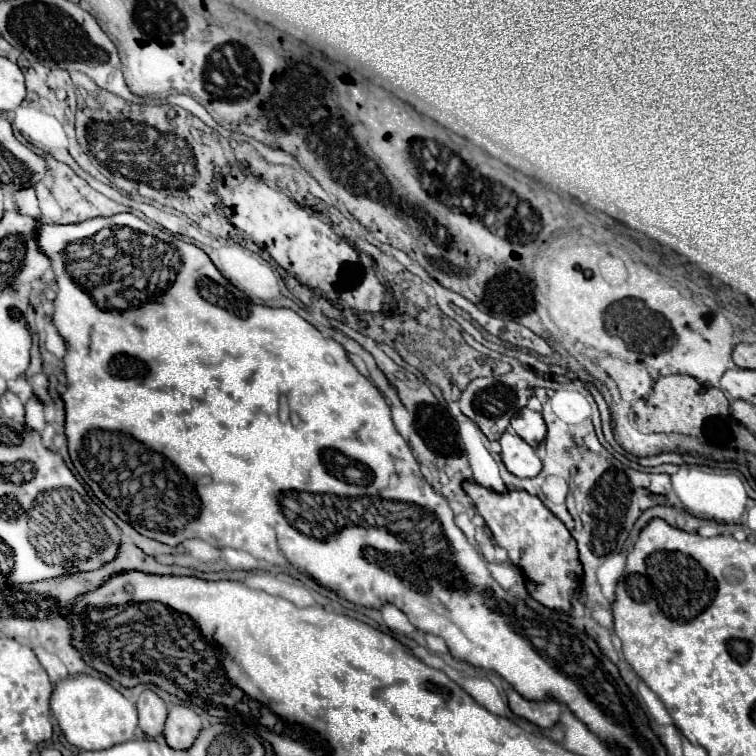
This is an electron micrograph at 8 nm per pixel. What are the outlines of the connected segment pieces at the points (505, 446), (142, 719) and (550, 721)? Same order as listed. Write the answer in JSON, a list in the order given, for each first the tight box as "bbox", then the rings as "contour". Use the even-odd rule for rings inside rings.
[{"bbox":[499,430,541,478],"contour":[[[505,430],[499,438],[501,460],[505,468],[519,478],[533,478],[541,470],[541,460],[535,450],[525,444],[513,430]]]},{"bbox":[137,690,167,738],"contour":[[[145,690],[137,700],[137,710],[139,710],[139,728],[151,738],[161,736],[167,720],[165,702],[155,692]]]},{"bbox":[507,688,561,728],"contour":[[[513,688],[507,690],[507,698],[513,714],[537,724],[539,728],[553,728],[561,718],[561,706],[555,700],[529,702],[521,694],[517,694]]]}]

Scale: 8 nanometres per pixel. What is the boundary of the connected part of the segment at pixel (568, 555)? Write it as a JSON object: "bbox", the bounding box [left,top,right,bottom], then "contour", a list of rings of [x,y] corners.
{"bbox":[463,480,583,610],"contour":[[[471,480],[463,482],[463,490],[473,500],[477,512],[483,516],[495,544],[505,548],[511,562],[523,570],[529,582],[529,594],[543,606],[569,610],[569,596],[579,586],[583,568],[577,558],[577,544],[565,524],[553,516],[537,496],[531,496],[525,490],[493,492]]]}

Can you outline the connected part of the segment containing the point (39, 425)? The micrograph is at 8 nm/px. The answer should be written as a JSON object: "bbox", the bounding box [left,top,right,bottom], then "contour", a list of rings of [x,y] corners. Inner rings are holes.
{"bbox":[25,398,45,432],"contour":[[[31,398],[25,404],[25,424],[35,432],[43,432],[45,418],[43,418],[43,404],[37,398]]]}

